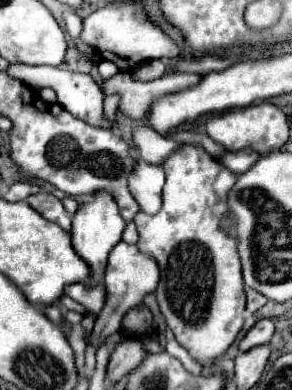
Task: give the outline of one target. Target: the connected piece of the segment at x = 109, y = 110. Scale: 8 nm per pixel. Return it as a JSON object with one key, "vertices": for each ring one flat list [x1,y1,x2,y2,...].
{"vertices":[[113,95,104,99,104,116,107,116,111,122,115,122,115,112,118,110,119,95]]}

